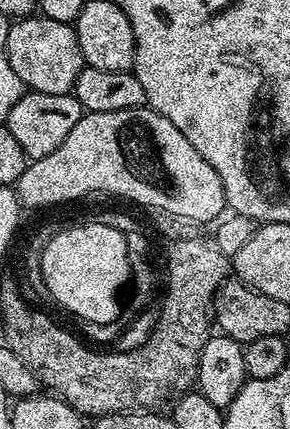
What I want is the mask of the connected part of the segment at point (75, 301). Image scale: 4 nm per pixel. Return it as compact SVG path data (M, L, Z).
M107 222L101 224L77 224L74 228L65 228L54 231L52 238L47 242L46 248L42 252L42 282L46 284L46 290L50 297L54 296L63 307L69 312L74 312L81 320L90 320L93 324L109 324L117 315L120 314L121 308L123 312L123 292L121 296L121 287L130 283L129 275L129 251L127 250L127 242L125 241L125 233L117 228L112 228Z

